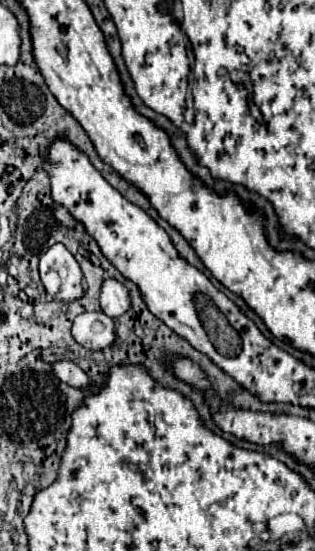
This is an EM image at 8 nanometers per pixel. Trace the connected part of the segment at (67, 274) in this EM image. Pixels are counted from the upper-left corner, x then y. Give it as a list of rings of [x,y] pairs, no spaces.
[[[54,243],[40,257],[40,277],[54,301],[72,301],[84,295],[82,269],[62,243]]]

